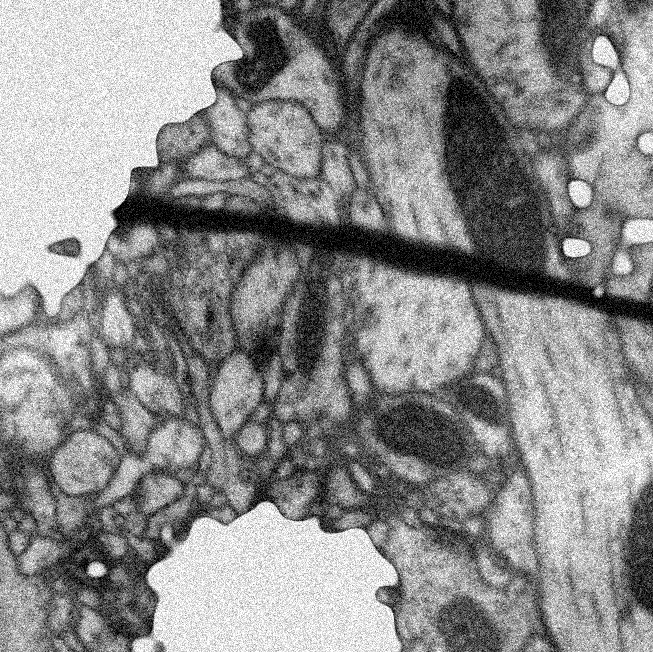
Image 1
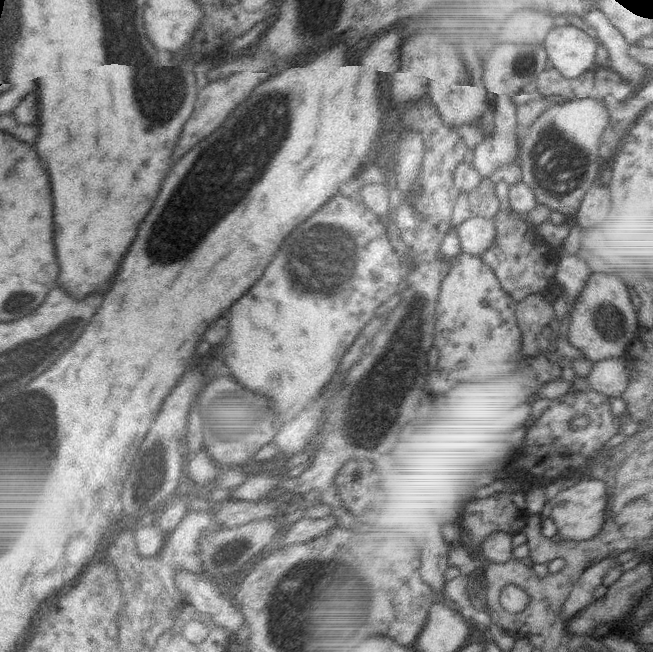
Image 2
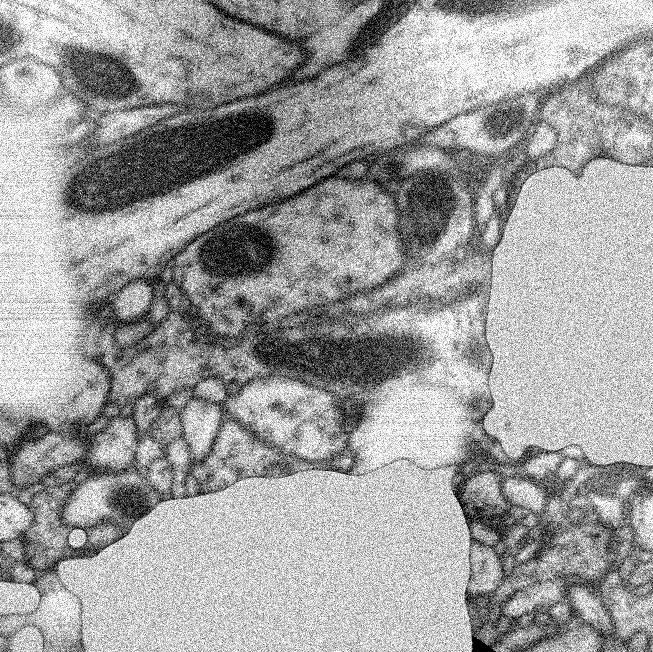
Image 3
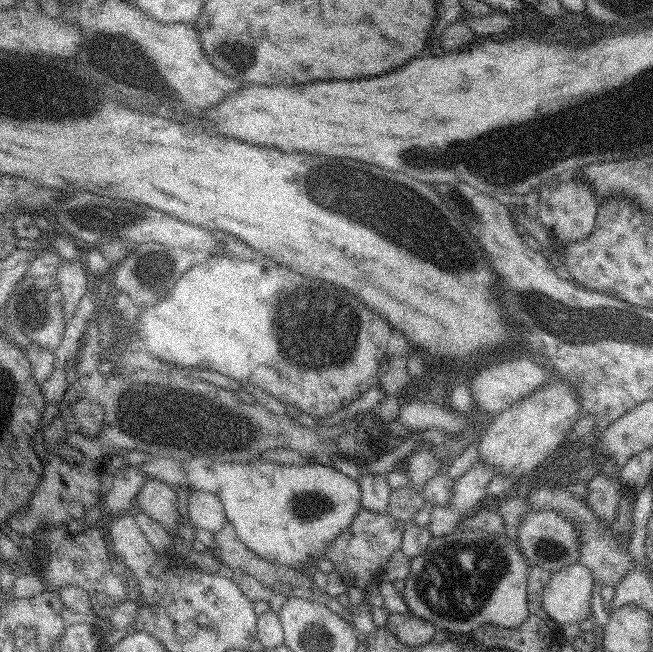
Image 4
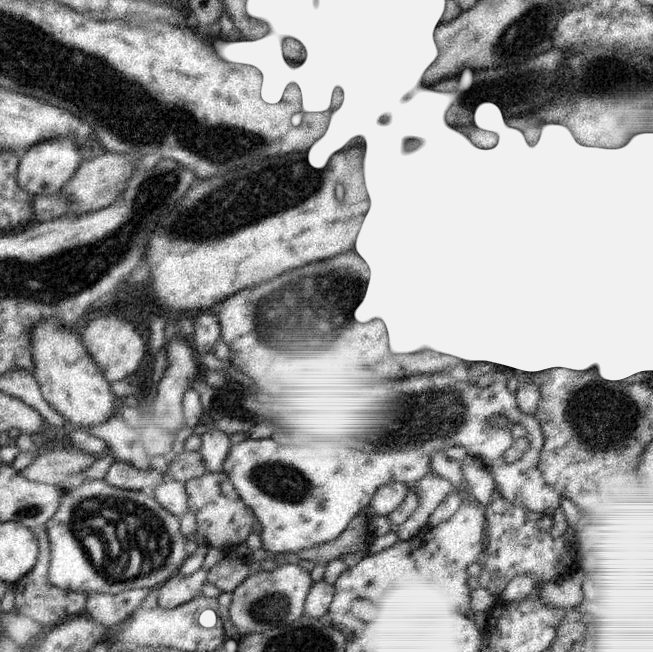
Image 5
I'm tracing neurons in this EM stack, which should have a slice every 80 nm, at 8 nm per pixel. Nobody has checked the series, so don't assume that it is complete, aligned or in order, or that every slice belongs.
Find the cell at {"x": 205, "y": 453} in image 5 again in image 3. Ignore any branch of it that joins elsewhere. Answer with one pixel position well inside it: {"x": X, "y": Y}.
{"x": 200, "y": 420}

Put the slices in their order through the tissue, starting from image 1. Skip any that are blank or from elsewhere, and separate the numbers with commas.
1, 3, 2, 4, 5

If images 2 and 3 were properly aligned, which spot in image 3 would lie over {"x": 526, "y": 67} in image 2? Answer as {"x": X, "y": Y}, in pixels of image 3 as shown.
{"x": 31, "y": 482}

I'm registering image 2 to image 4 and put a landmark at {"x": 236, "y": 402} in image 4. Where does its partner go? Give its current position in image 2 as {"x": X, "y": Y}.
{"x": 377, "y": 350}

